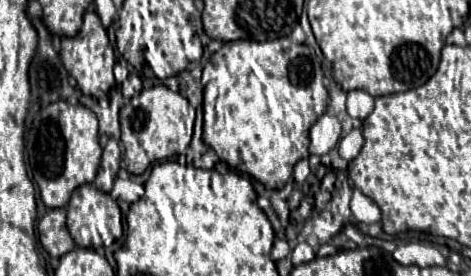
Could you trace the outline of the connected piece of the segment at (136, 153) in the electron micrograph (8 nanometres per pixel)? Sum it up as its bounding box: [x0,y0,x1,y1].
[119,84,196,174]

